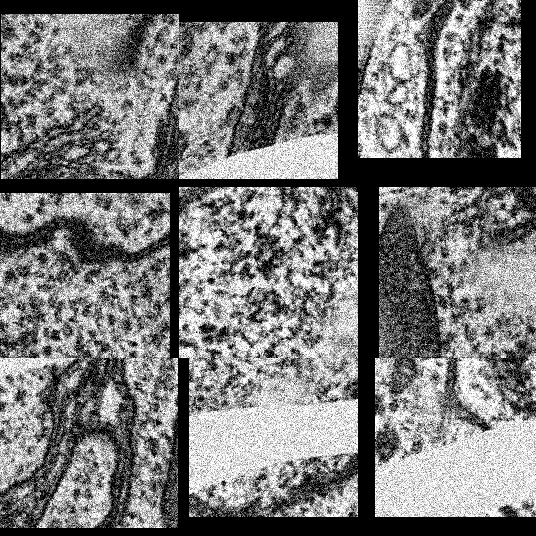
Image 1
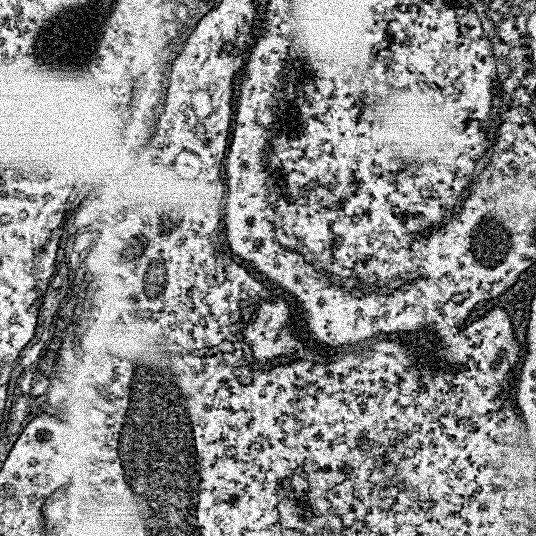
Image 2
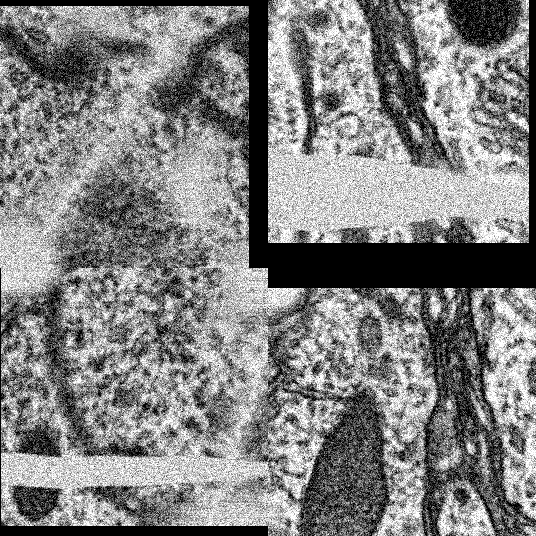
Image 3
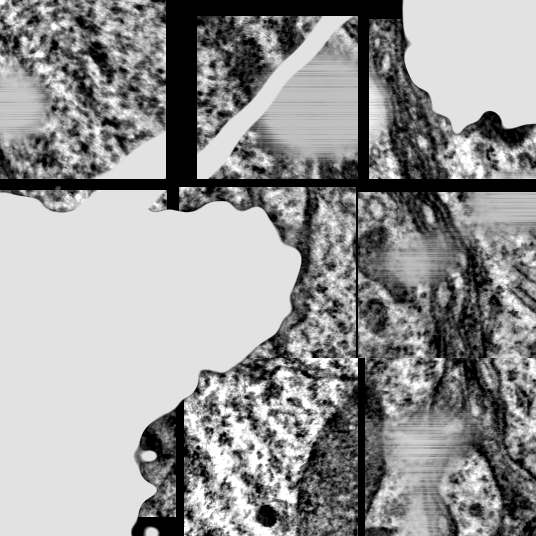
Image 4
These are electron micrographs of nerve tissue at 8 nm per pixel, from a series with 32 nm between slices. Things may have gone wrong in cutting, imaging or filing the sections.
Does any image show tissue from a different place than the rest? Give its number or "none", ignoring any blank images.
none

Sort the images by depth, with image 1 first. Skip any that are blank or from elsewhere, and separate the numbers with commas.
1, 2, 3, 4

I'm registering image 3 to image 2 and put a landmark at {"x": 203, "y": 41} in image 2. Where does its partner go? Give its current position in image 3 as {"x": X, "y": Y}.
{"x": 347, "y": 10}

